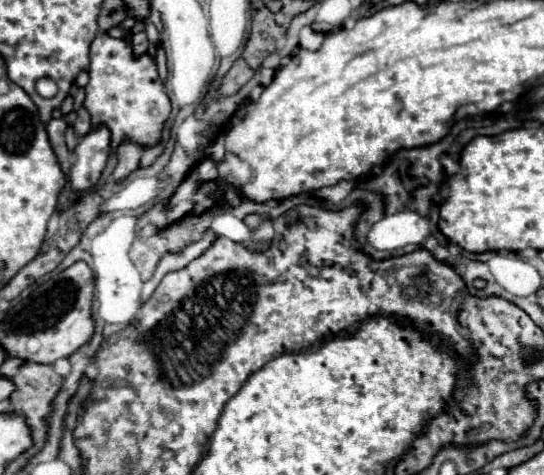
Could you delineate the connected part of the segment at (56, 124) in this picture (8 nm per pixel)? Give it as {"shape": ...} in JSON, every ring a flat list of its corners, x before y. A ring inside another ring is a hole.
{"shape":[[51,119,51,121,47,123,49,141,51,141,53,151,55,151,59,163,61,163,61,167,63,167,63,173,67,175,67,171,69,171,69,161,67,161,67,145,65,145,65,139,63,139,65,127,67,127,65,119]]}

